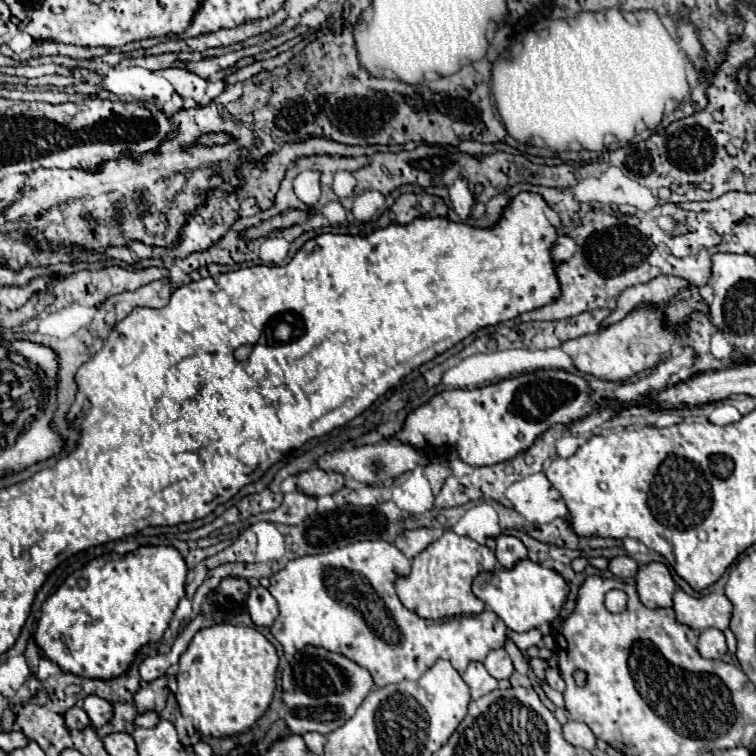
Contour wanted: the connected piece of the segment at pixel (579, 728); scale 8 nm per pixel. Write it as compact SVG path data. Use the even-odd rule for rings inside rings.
M568 721L564 725L564 739L574 745L574 747L584 747L588 751L596 749L596 739L594 733L590 731L590 727L586 727L586 723L582 721Z

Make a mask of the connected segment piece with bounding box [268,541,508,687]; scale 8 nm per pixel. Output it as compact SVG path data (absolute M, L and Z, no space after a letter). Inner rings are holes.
M362 541L324 555L294 559L270 577L268 591L280 609L278 619L270 627L272 635L288 655L308 645L346 655L366 667L378 687L418 679L436 659L446 659L458 673L464 673L468 663L484 661L490 651L504 647L508 627L494 611L486 609L482 615L428 621L406 609L394 585L398 577L406 577L408 573L410 559L386 541ZM384 623L394 623L400 633L378 633L378 629L384 631Z

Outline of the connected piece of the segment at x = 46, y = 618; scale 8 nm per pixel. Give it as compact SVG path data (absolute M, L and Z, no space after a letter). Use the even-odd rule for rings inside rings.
M140 547L120 561L94 559L88 567L70 575L62 587L44 601L34 641L42 655L66 673L104 681L114 679L128 671L140 647L162 639L178 601L184 597L186 571L186 563L174 547Z

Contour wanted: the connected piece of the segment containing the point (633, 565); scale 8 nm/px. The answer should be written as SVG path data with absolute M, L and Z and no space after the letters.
M614 557L610 559L610 567L608 567L616 577L628 579L628 577L636 577L638 573L638 563L632 557Z

